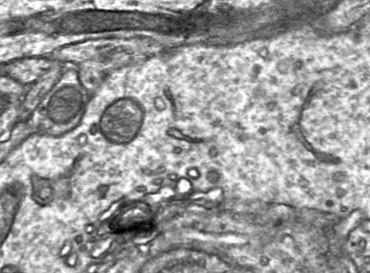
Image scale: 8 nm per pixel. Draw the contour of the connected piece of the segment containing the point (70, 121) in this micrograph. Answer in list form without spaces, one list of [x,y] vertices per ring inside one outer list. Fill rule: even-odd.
[[[66,66],[61,77],[33,111],[28,121],[32,133],[60,136],[72,130],[79,124],[89,97],[89,93],[80,83],[76,68]]]

